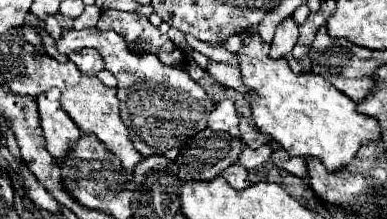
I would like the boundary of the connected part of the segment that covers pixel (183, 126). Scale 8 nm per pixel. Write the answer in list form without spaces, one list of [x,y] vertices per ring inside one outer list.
[[[65,29],[55,41],[55,47],[65,55],[87,47],[93,47],[101,53],[101,57],[105,59],[105,69],[109,69],[119,81],[117,93],[121,97],[121,117],[125,125],[129,125],[131,141],[143,157],[165,155],[169,159],[175,159],[181,151],[181,145],[207,127],[205,121],[209,109],[213,109],[215,103],[189,77],[189,73],[185,69],[165,67],[153,55],[131,53],[121,35],[99,29]]]

